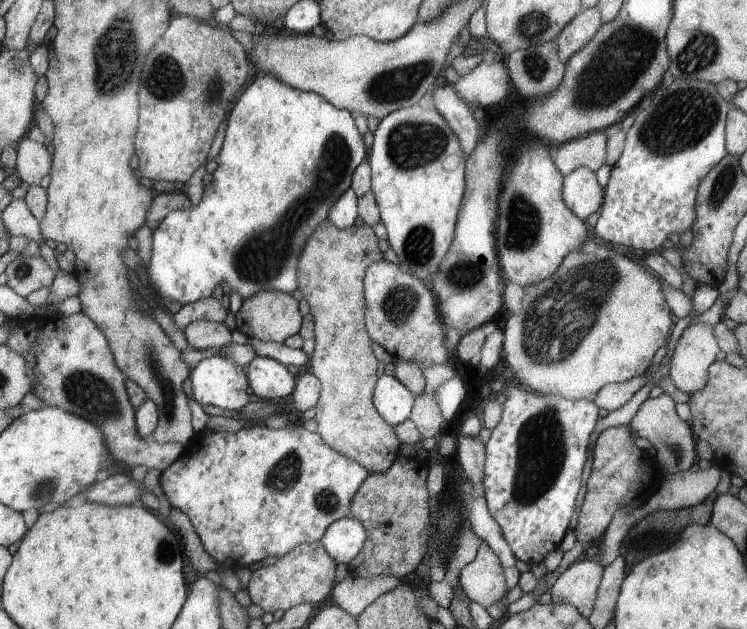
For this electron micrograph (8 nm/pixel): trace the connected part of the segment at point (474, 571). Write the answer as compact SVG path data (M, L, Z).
M483 542L480 545L476 558L461 570L459 584L463 593L466 594L472 602L481 604L485 609L506 596L508 592L506 572L503 569L499 555L493 548L488 546L487 542Z

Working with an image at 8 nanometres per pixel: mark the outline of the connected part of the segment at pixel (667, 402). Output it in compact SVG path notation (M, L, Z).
M666 392L656 398L648 397L639 406L629 423L629 428L634 432L635 437L647 438L655 446L655 459L661 469L661 475L687 471L695 468L698 462L696 436L689 421L678 416L675 406L673 397Z

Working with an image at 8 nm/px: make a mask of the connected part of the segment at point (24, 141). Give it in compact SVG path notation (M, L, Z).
M29 137L20 139L17 150L15 171L21 176L22 182L30 185L40 185L44 176L51 173L54 166L54 154L46 149L44 143L32 141Z

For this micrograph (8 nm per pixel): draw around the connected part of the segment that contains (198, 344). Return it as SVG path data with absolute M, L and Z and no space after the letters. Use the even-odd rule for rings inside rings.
M199 320L188 324L183 332L190 346L196 350L218 348L232 342L232 330L224 323L209 320Z

